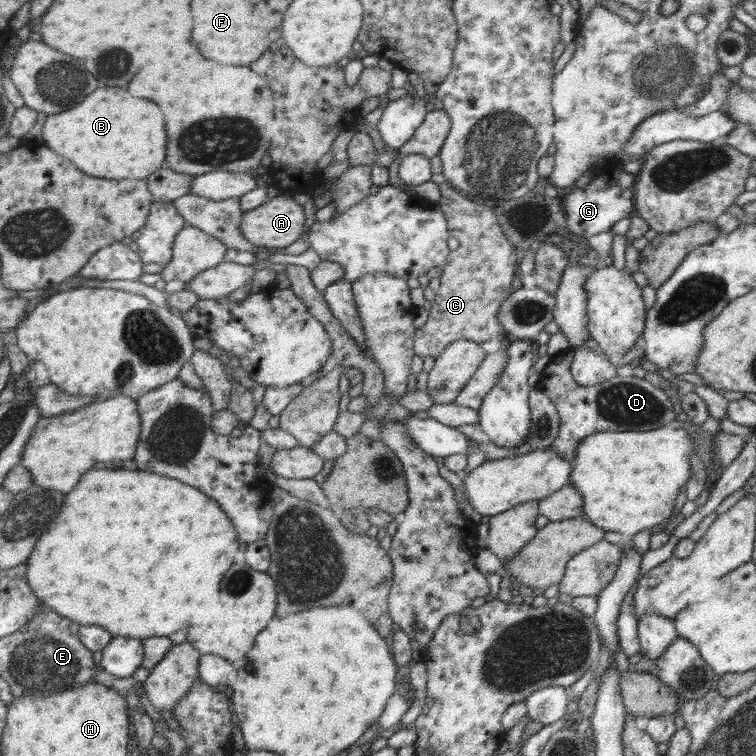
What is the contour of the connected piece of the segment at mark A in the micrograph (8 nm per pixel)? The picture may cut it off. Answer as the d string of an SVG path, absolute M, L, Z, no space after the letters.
M277 194L254 210L246 210L240 229L254 245L286 248L304 232L306 214L302 205L289 196Z

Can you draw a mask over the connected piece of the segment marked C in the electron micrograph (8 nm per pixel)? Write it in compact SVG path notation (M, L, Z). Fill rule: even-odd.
M446 182L438 184L438 187L441 192L441 198L438 202L441 213L448 221L447 225L451 236L454 236L459 244L456 250L448 253L441 266L440 286L438 292L435 293L426 324L414 332L414 352L422 359L427 356L434 357L434 359L440 357L448 344L460 339L477 343L483 343L486 340L492 340L492 338L503 341L505 332L502 323L498 321L498 312L500 312L502 302L514 292L512 282L514 282L514 276L516 276L519 266L516 255L517 248L502 232L500 220L498 220L500 217L494 214L492 208L488 208L477 199L466 196Z

